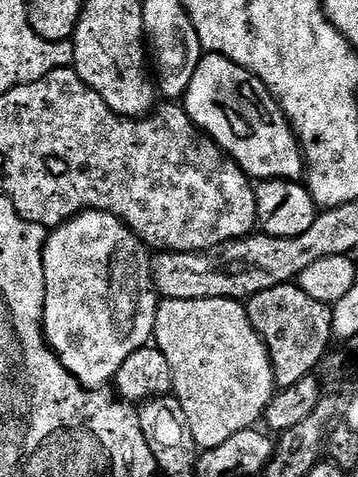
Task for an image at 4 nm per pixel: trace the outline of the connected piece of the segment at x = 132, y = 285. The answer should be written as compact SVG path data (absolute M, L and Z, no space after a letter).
M83 212L67 220L48 235L43 247L45 306L43 336L69 375L88 390L110 385L121 362L137 350L148 347L155 334L155 315L160 297L151 280L151 256L139 235L108 212Z

